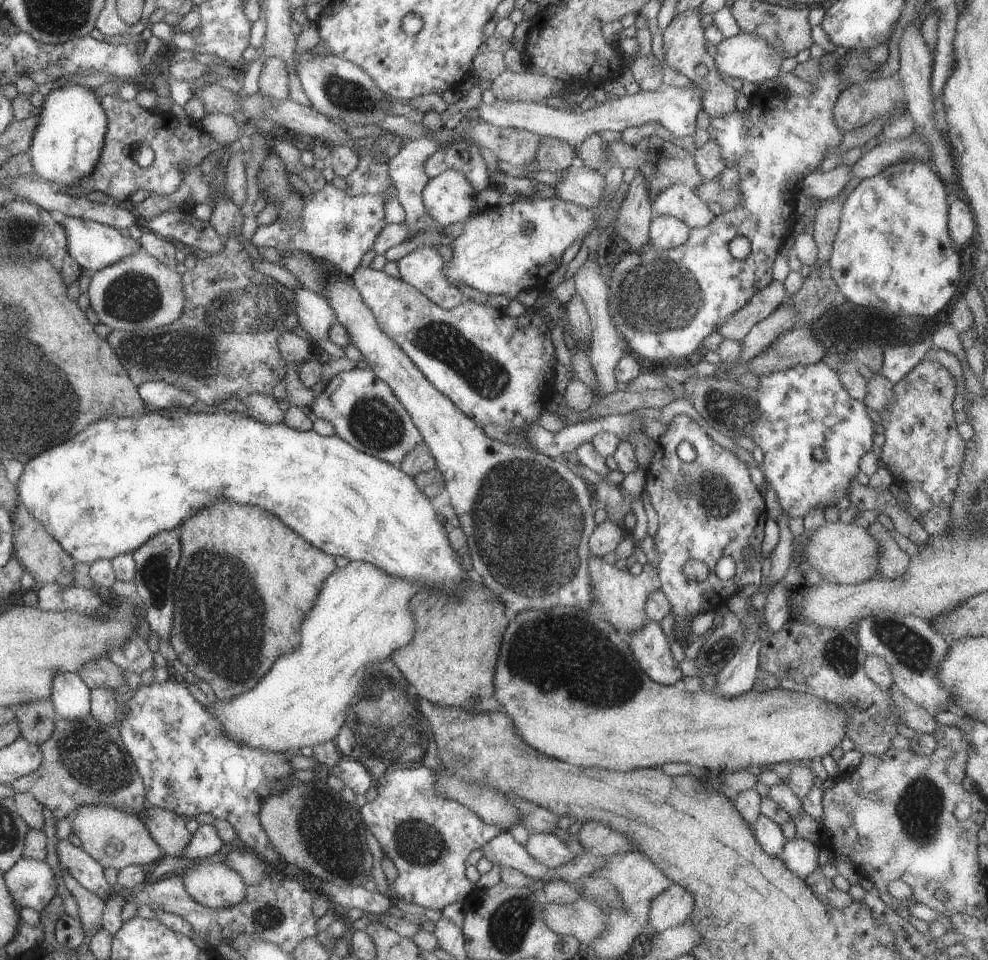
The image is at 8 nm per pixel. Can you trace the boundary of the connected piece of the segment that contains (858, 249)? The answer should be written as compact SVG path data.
M925 161L890 165L876 176L862 179L847 196L838 234L829 258L831 275L846 300L876 308L887 316L934 316L948 306L962 278L960 251L949 233L949 192Z

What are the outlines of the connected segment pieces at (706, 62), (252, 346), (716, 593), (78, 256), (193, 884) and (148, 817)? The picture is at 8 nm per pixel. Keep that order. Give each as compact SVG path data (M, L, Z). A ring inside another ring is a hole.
M697 8L685 10L683 13L674 16L662 34L662 48L664 60L666 60L666 64L672 70L684 74L692 83L699 84L702 87L704 93L703 110L713 119L714 117L723 117L736 111L736 100L738 100L741 90L734 89L720 79L715 58L710 56L706 47L705 29L701 25L702 17Z
M222 237L223 251L203 259L197 259L192 269L181 277L184 291L184 308L174 322L152 329L130 332L111 331L106 337L118 354L122 366L130 374L136 386L146 381L166 381L177 384L205 402L209 409L220 409L228 397L236 395L244 400L251 392L272 395L272 390L286 376L286 362L278 348L280 333L293 331L298 325L294 295L272 277L263 275L253 268L252 258L244 249L239 237Z
M679 414L667 425L665 434L658 437L656 442L658 450L651 458L650 466L645 474L645 490L648 492L651 503L657 514L658 530L653 541L659 554L656 568L661 580L660 588L666 593L669 603L673 608L675 623L674 633L686 633L691 627L691 621L698 615L708 611L718 611L722 606L727 606L728 600L736 595L742 586L762 582L762 561L761 544L764 538L764 524L770 520L764 503L764 495L760 493L750 479L750 469L747 464L738 459L738 455L725 449L718 442L714 441L698 421L688 417L686 414ZM680 442L690 442L696 451L696 458L692 462L684 462L678 457L676 447ZM678 483L690 483L689 495L683 495ZM745 546L752 546L755 550L756 561L753 570L748 570L742 560L741 552ZM730 555L737 562L736 575L728 580L720 579L715 571L716 563L723 557ZM694 559L703 562L708 567L708 576L698 581L690 580L683 571L688 560Z
M54 211L50 214L54 217L54 220L58 221L58 224L62 225L66 233L67 249L70 256L82 267L83 271L89 274L95 273L130 253L140 251L140 248L142 248L138 241L130 236L125 237L122 231L117 228L90 219L66 216L60 211Z
M203 860L186 869L182 876L189 895L211 909L238 904L245 893L242 877L224 863Z
M144 804L140 810L138 818L148 828L148 832L165 855L181 857L191 837L191 833L186 829L186 818L171 810L148 804Z

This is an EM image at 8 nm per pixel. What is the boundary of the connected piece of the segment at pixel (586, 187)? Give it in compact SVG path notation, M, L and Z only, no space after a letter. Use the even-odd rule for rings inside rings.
M580 157L568 168L568 172L563 170L560 182L553 186L554 198L587 207L597 205L605 193L606 175L601 170L584 166Z

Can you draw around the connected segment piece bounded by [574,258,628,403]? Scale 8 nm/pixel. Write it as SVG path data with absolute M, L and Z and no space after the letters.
M588 258L585 264L580 267L578 272L574 275L574 282L577 292L580 293L585 300L591 318L591 351L589 352L589 357L597 378L597 385L591 388L591 390L594 395L594 402L598 403L600 399L603 399L606 395L612 394L616 390L617 380L614 376L614 369L628 344L626 344L625 340L619 335L615 327L615 322L609 310L609 287L606 284L605 278L600 274L598 261L592 261Z

